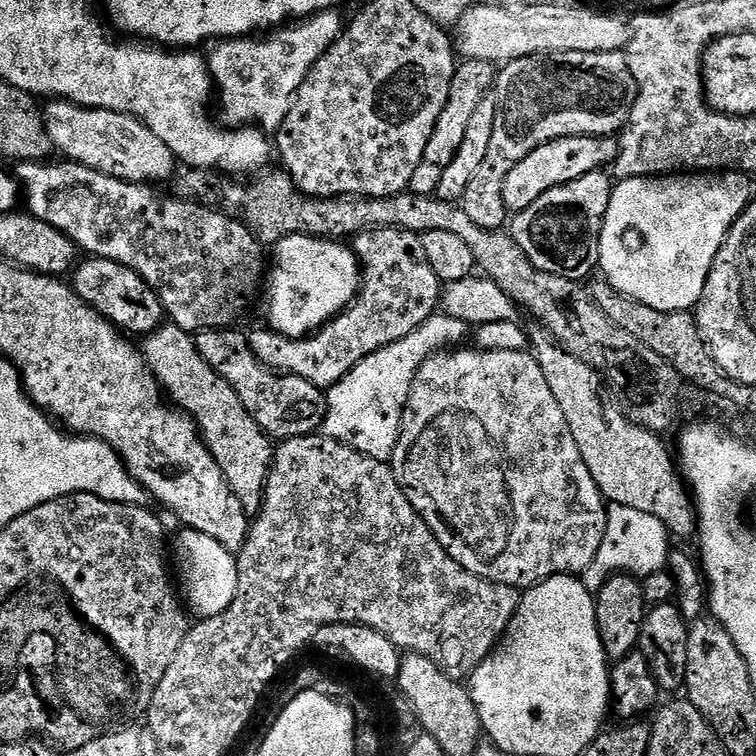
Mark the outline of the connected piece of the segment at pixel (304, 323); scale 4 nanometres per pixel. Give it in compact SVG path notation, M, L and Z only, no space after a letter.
M291 236L290 238L282 238L274 245L273 254L270 256L270 279L266 284L266 292L268 288L268 320L272 331L281 332L284 336L295 336L297 338L303 338L313 332L317 332L318 329L325 327L329 320L333 320L334 317L339 316L345 308L349 307L355 301L360 294L360 282L362 279L362 269L360 267L360 261L356 259L355 252L347 243L337 242L335 240L319 240L316 236Z

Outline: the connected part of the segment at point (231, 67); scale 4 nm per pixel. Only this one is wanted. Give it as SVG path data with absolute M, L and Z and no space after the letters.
M329 10L326 12L317 12L315 16L309 16L303 20L297 20L289 23L287 26L281 26L275 30L269 31L267 34L257 34L255 36L238 36L234 40L221 40L215 45L216 48L212 53L207 53L206 59L208 61L208 72L212 76L212 83L215 91L218 93L218 104L220 100L220 116L219 119L223 121L229 128L243 128L245 126L255 126L265 133L275 133L277 128L282 126L282 122L286 118L286 114L290 114L290 106L296 100L298 90L302 86L302 82L310 74L310 70L318 62L318 58L322 58L322 54L326 54L326 50L340 37L340 33L344 31L345 21L340 21L341 13L336 10Z

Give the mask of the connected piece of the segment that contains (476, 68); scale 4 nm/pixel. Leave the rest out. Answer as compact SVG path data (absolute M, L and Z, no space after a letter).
M461 59L457 63L454 82L450 82L450 98L446 98L446 106L442 106L442 114L438 114L438 122L434 126L434 134L430 134L426 154L422 154L422 162L418 162L418 170L414 170L414 178L410 178L408 183L415 196L435 193L438 182L442 182L442 174L446 174L446 166L450 166L458 150L462 150L466 130L470 127L470 117L478 111L485 96L493 91L497 75L497 65L488 60Z

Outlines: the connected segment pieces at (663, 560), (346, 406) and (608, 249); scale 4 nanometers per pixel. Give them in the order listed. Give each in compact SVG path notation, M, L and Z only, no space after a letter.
M607 505L606 534L602 534L602 546L594 554L594 562L582 573L586 590L590 593L600 591L602 585L617 574L627 574L643 578L665 571L670 564L670 533L658 518L651 517L643 510L633 510L631 506Z
M445 314L432 316L406 338L390 342L382 350L370 354L346 378L327 389L328 416L324 419L323 435L342 442L375 460L391 461L400 430L404 427L404 408L408 405L414 378L424 362L436 352L463 345L470 332L469 325Z
M689 172L687 174L673 174L670 176L647 176L646 178L630 178L619 181L613 187L610 206L606 210L606 218L600 235L600 263L599 271L603 279L608 281L613 292L621 292L624 296L634 298L646 306L654 306L654 310L666 310L667 312L692 312L697 302L702 298L702 290L706 286L706 278L710 274L710 266L718 254L718 250L724 244L729 230L738 222L738 218L753 203L752 196L753 177L747 172Z

